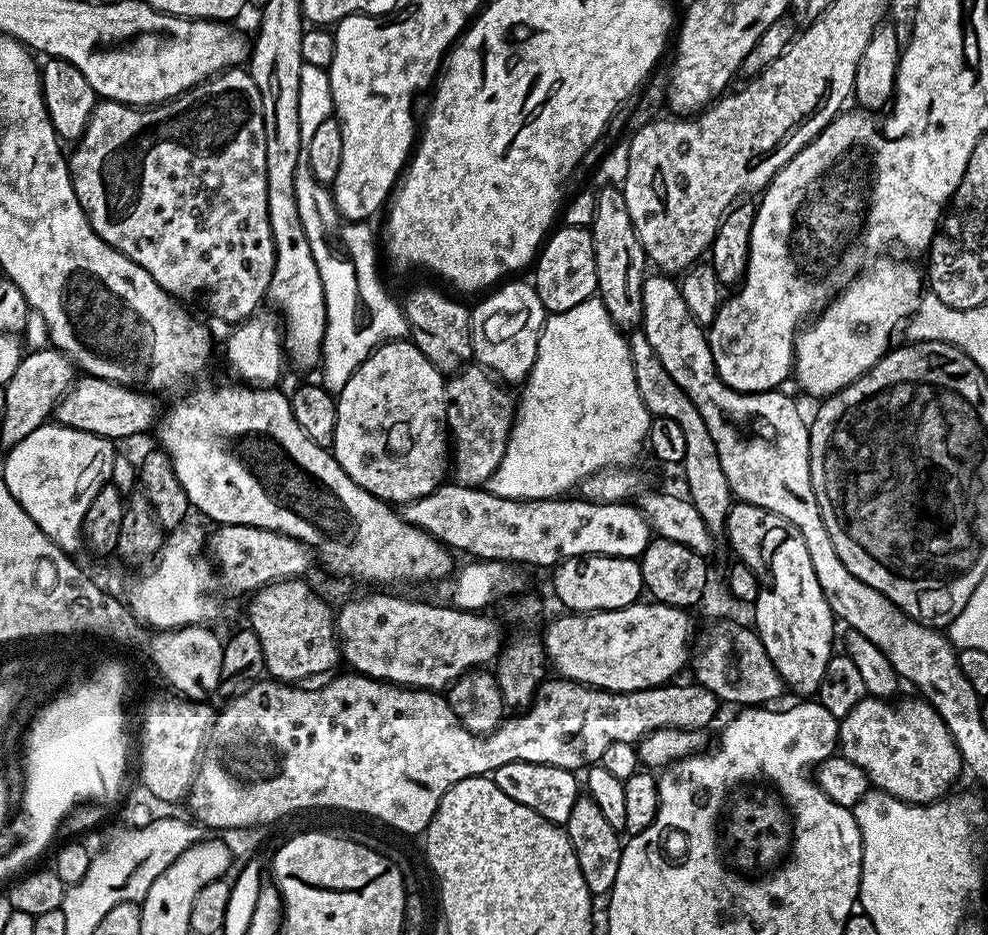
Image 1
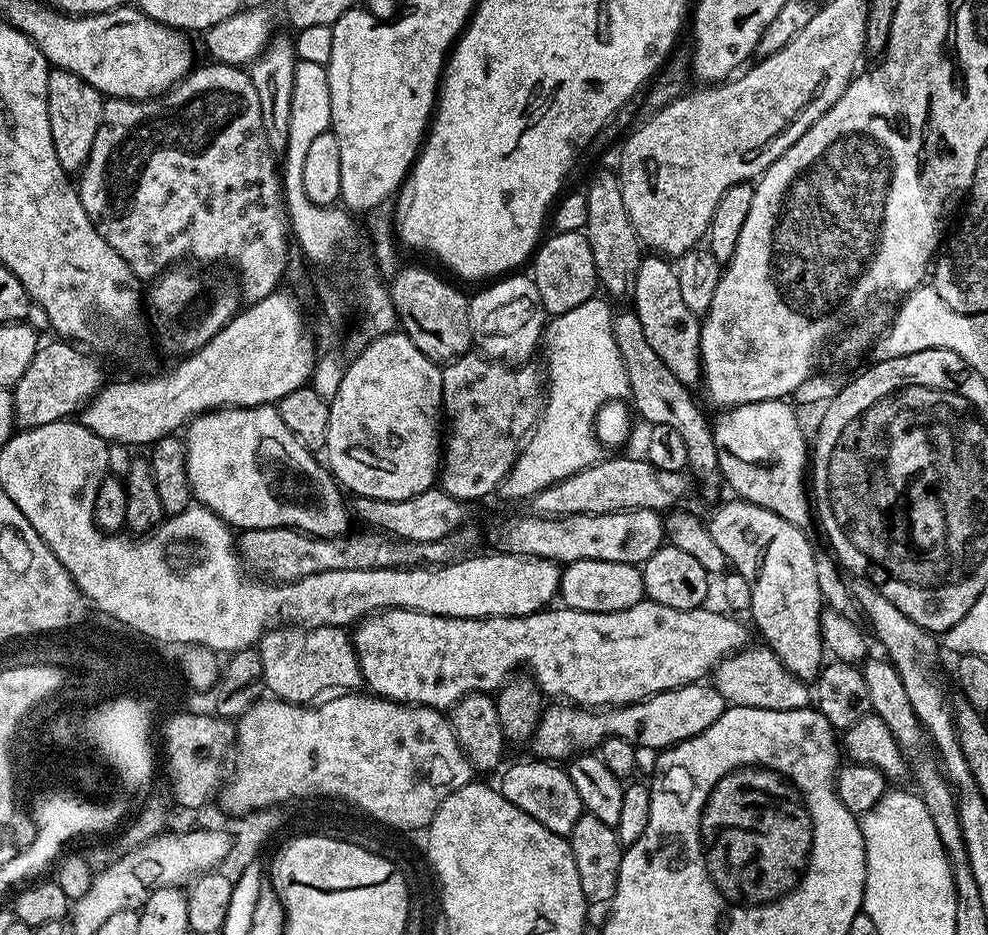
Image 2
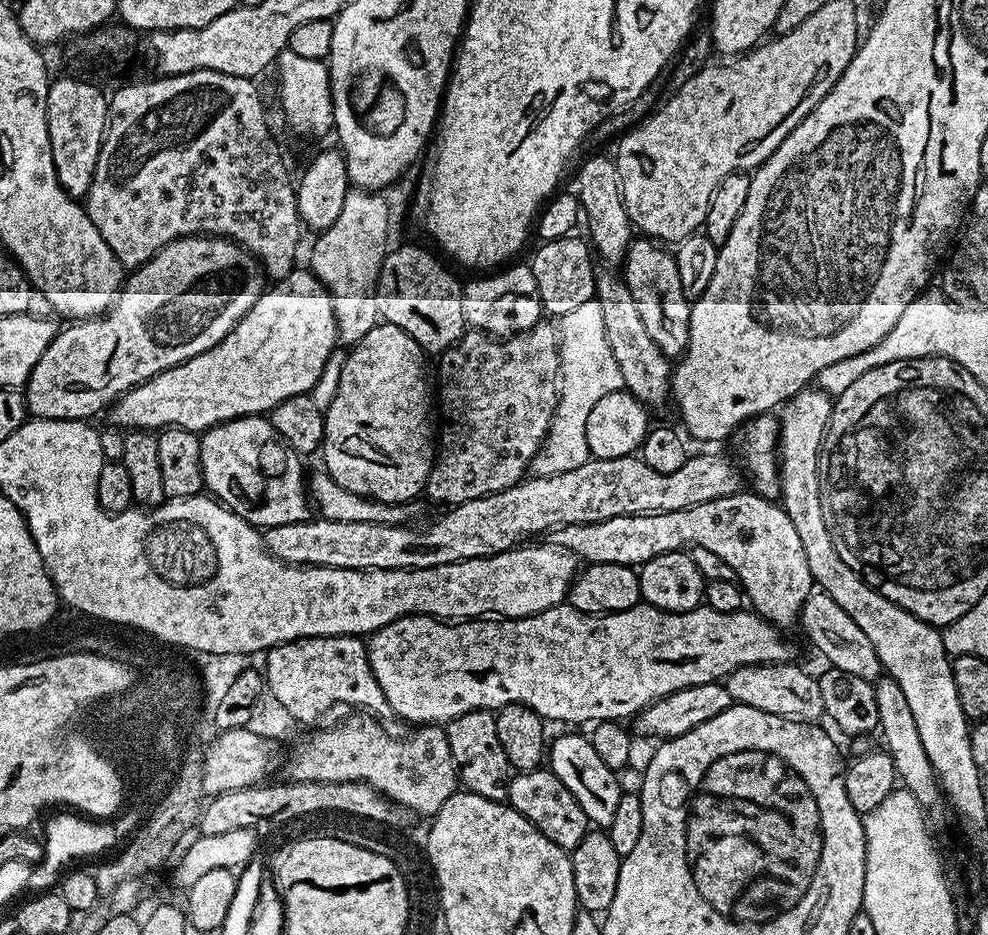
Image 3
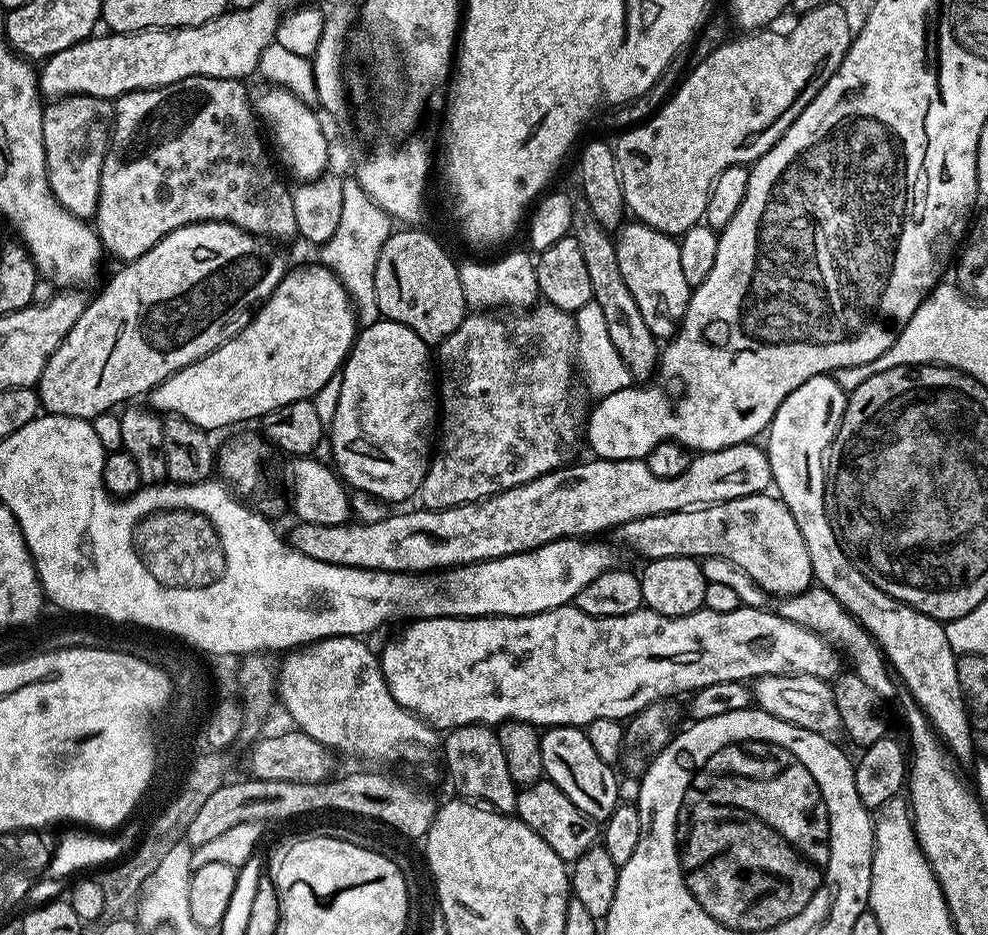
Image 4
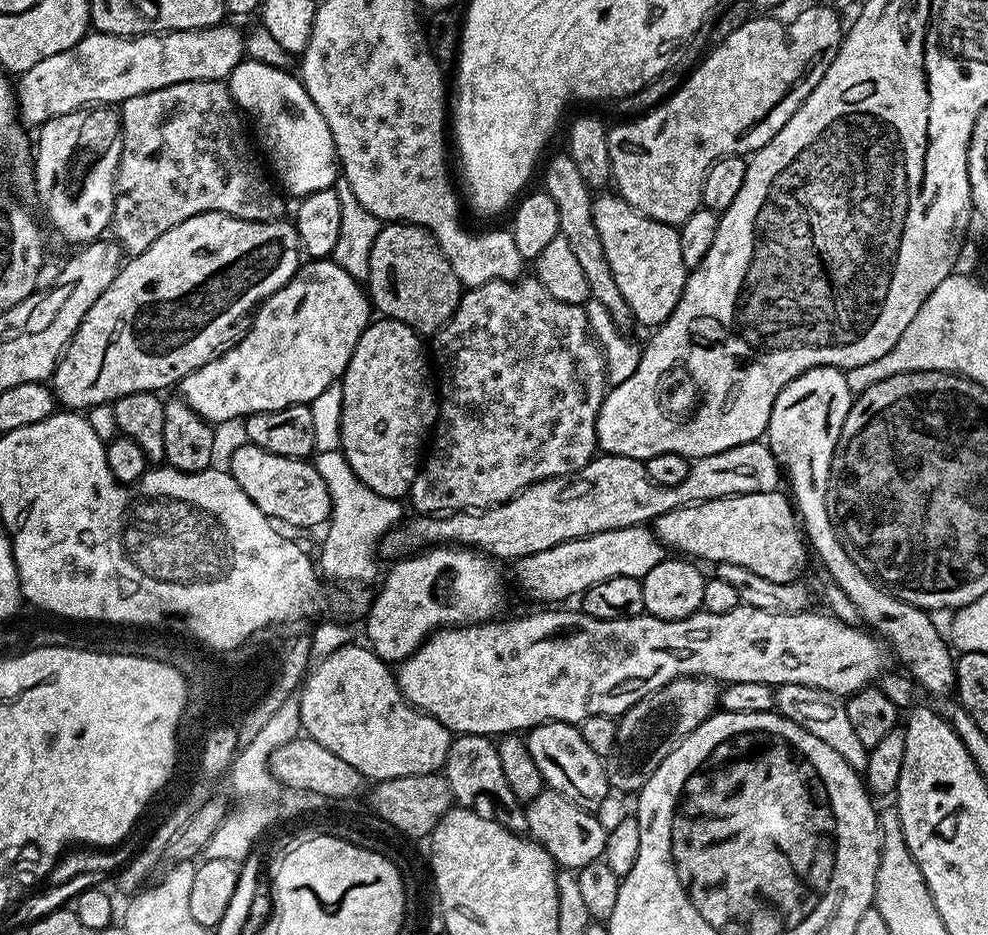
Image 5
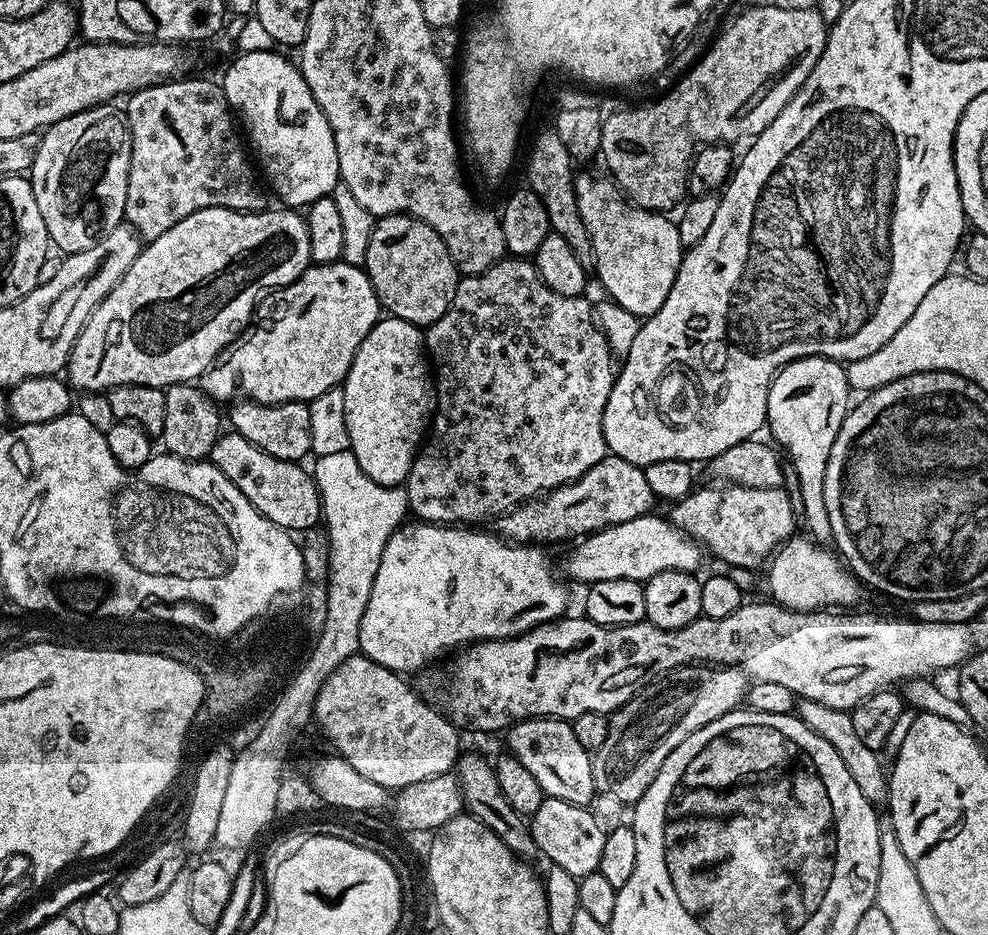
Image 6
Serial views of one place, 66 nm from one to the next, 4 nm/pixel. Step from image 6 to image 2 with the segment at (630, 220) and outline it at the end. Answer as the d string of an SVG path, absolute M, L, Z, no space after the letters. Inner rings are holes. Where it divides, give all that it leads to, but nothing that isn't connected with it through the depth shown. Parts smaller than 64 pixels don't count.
M648 254L638 266L634 290L630 297L638 322L642 322L642 330L646 334L646 342L654 349L654 354L666 362L670 374L678 378L678 382L689 386L699 385L702 380L700 370L700 320L697 313L686 306L682 298L682 290L678 287L675 267L663 255Z

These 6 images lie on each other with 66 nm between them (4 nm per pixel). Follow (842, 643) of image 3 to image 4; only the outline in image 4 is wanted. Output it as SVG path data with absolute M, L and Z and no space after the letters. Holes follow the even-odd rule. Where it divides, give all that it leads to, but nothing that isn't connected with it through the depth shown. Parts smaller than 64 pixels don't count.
M816 584L797 595L779 599L777 604L776 611L780 616L796 625L806 626L812 632L830 639L835 647L846 648L851 669L856 676L877 691L878 696L883 700L886 702L892 701L891 699L897 694L898 690L900 691L899 685L876 641L828 590Z

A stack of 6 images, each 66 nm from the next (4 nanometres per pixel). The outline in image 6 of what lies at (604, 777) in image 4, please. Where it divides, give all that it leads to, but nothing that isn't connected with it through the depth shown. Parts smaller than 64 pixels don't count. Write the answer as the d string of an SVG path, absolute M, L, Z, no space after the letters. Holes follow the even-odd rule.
M547 718L522 720L507 729L507 736L507 751L514 758L518 758L518 762L522 762L522 766L526 766L530 774L534 774L545 797L553 796L571 804L591 805L592 796L597 795L592 773L592 757L582 746L582 742L574 738L574 730L569 721Z

